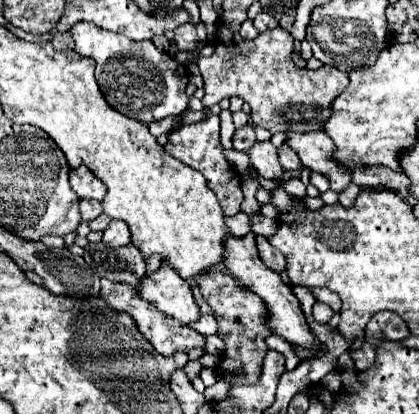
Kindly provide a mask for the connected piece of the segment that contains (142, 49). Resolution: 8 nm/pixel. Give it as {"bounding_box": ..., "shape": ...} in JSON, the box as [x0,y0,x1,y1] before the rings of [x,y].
{"bounding_box":[71,23,189,123],"shape":[[[93,23],[73,25],[71,35],[75,39],[75,51],[83,57],[95,59],[95,79],[113,109],[143,123],[161,121],[185,111],[189,103],[189,97],[185,95],[189,83],[187,69],[181,63],[179,75],[179,61],[169,53],[161,53],[153,41],[129,41],[125,35],[105,31]]]}

